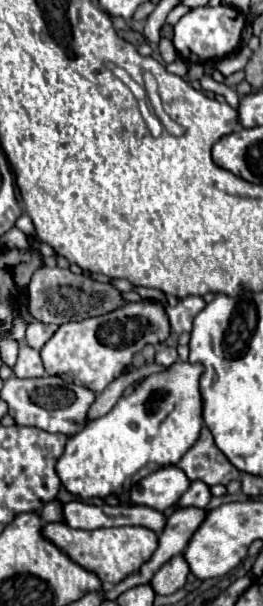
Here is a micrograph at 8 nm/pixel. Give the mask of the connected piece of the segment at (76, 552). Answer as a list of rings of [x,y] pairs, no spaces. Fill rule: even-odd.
[[[48,522],[42,526],[42,536],[58,546],[76,564],[96,574],[102,582],[116,584],[132,572],[138,572],[140,564],[146,562],[158,546],[158,536],[142,526],[118,526],[106,530],[74,530],[64,522]]]

